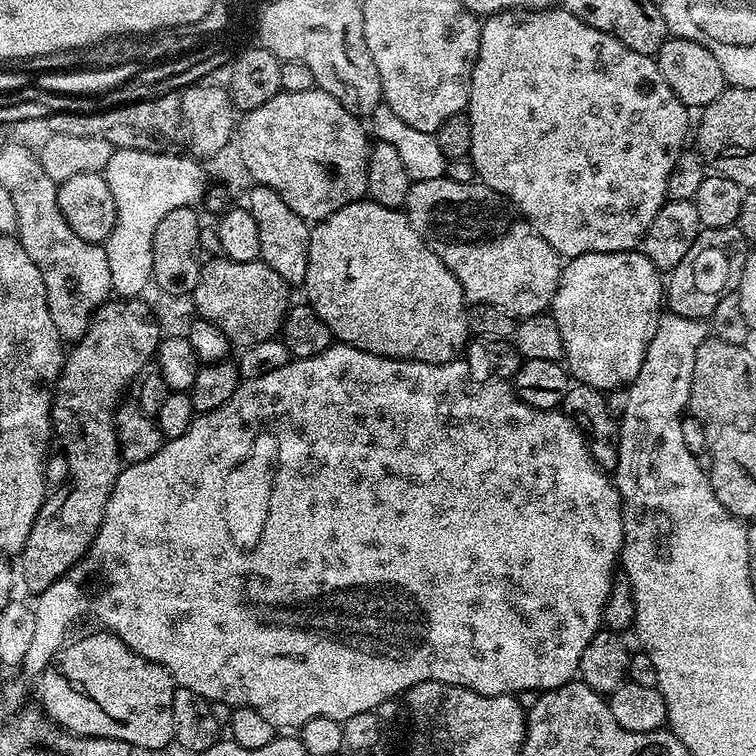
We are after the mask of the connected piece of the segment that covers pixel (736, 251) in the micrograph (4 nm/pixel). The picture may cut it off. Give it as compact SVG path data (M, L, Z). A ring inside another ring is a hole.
M739 227L704 228L694 246L686 250L686 258L682 258L682 262L678 262L678 266L667 273L667 311L684 318L707 321L720 299L735 293L749 251L750 245L740 233Z

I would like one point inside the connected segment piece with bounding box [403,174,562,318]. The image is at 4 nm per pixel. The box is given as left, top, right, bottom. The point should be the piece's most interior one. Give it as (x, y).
(499, 260)

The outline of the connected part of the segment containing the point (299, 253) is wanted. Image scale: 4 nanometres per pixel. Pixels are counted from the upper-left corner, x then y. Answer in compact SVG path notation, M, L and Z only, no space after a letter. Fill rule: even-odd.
M256 184L249 190L246 207L250 214L254 214L254 222L258 222L260 259L289 286L303 285L306 278L308 243L310 242L309 221L294 214L294 210L290 210L290 206L286 206L286 202L282 202L282 194L261 184Z

